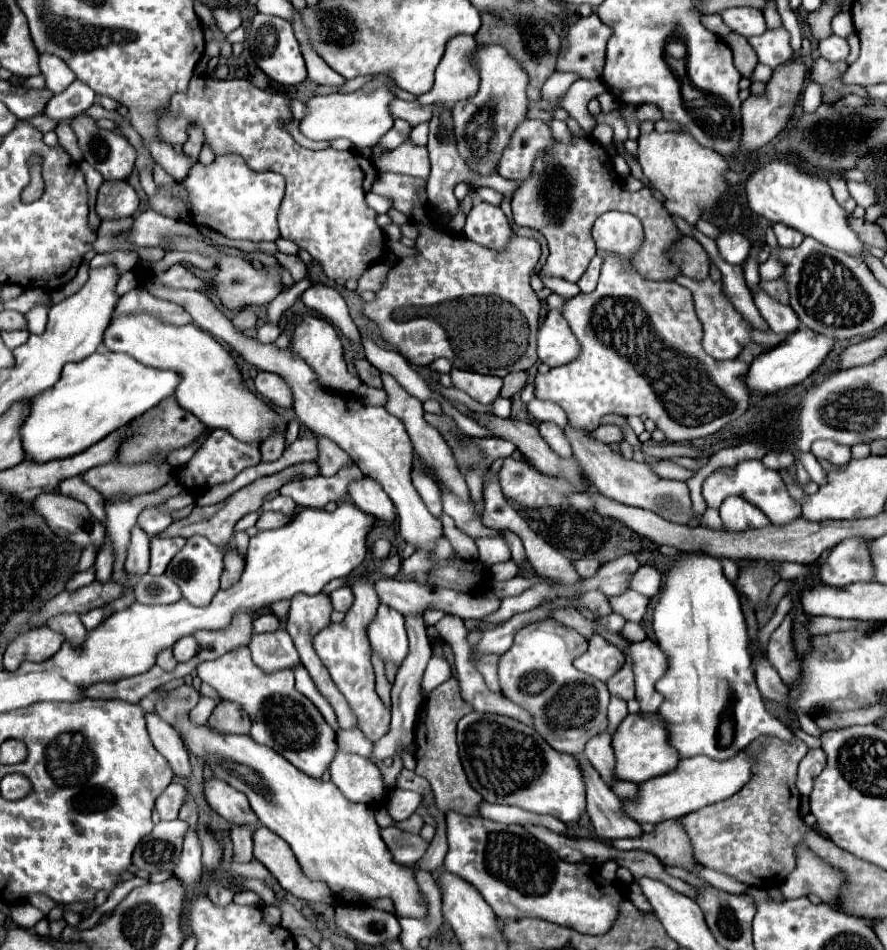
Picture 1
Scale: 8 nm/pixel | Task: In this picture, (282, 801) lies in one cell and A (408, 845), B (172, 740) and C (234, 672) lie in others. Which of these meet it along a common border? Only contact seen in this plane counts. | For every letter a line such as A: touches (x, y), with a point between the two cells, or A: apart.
A: touches (391, 852)
B: touches (182, 739)
C: touches (283, 756)

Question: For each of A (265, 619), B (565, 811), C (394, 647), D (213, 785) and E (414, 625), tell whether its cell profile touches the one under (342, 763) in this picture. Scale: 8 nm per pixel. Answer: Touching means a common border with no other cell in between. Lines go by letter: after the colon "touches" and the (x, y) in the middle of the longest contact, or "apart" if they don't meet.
A: apart
B: apart
C: apart
D: apart
E: touches (371, 761)

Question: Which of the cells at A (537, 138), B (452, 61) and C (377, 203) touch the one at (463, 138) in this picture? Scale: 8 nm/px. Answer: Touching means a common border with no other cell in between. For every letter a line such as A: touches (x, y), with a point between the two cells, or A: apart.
A: touches (507, 144)
B: touches (477, 73)
C: apart

